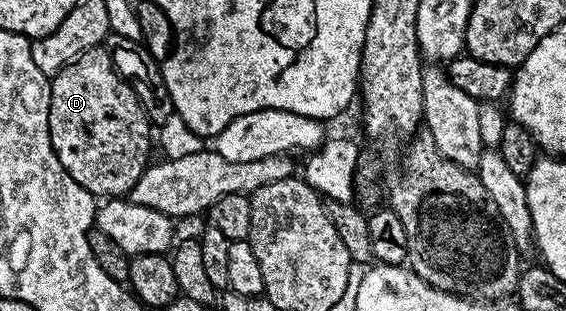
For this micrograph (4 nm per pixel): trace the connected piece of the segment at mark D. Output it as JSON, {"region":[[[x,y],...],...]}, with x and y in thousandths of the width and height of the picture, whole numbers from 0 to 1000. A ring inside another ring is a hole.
{"region":[[[170,151],[150,164],[134,196],[124,196],[106,235],[88,251],[90,267],[90,328],[87,331],[87,434],[94,460],[94,486],[101,498],[101,511],[108,524],[108,537],[115,537],[115,550],[122,550],[122,563],[136,588],[143,588],[143,601],[150,601],[170,637],[175,640],[210,640],[219,627],[230,624],[231,605],[242,588],[242,576],[249,576],[249,563],[260,543],[267,492],[267,453],[270,466],[270,405],[267,386],[260,379],[260,363],[249,344],[249,331],[242,318],[242,305],[235,293],[235,280],[228,264],[219,260],[212,248],[210,232],[203,225],[203,206],[196,186],[196,161],[187,151]]]}

